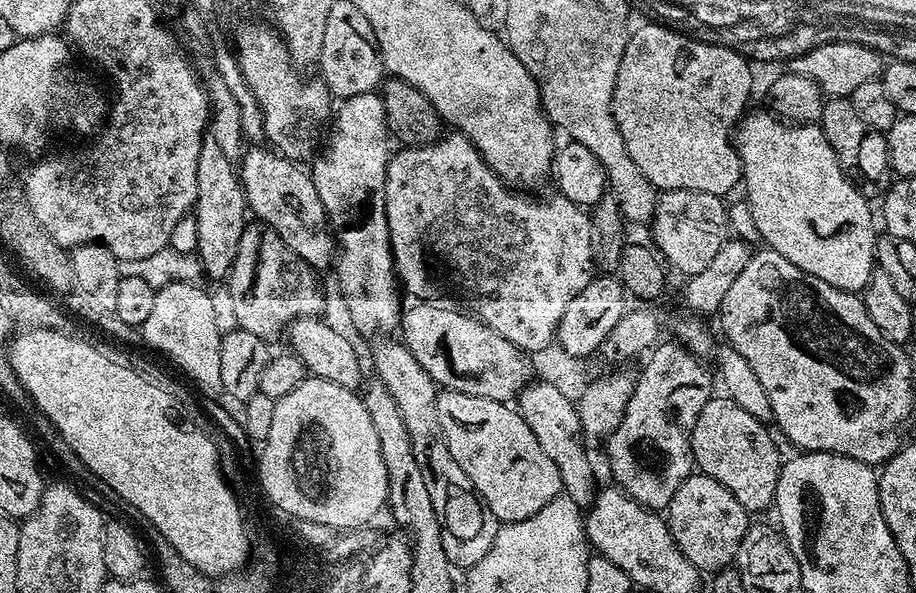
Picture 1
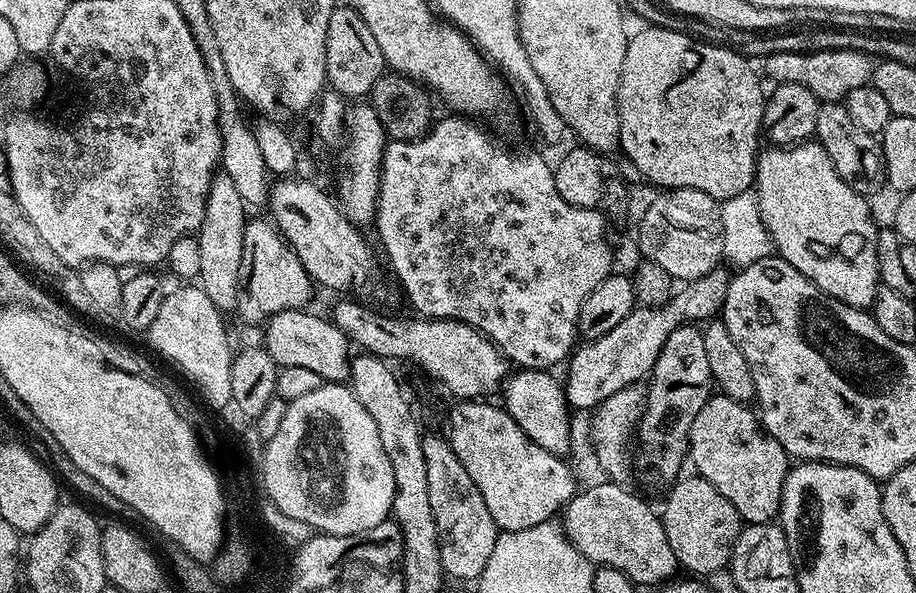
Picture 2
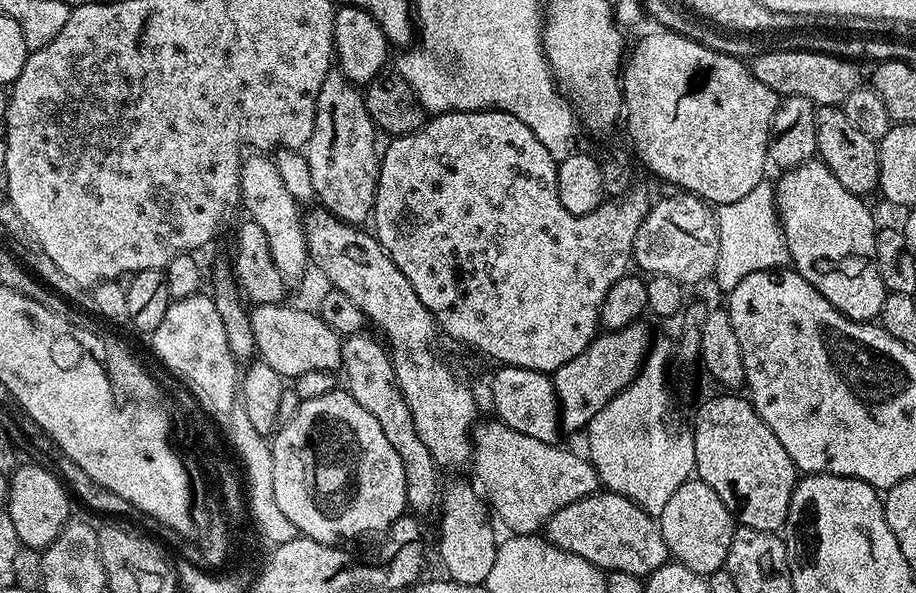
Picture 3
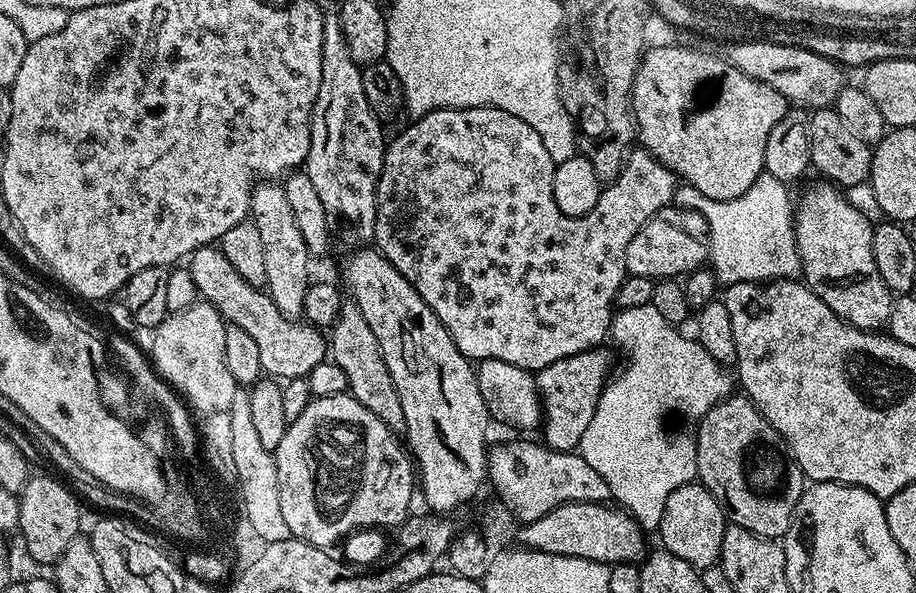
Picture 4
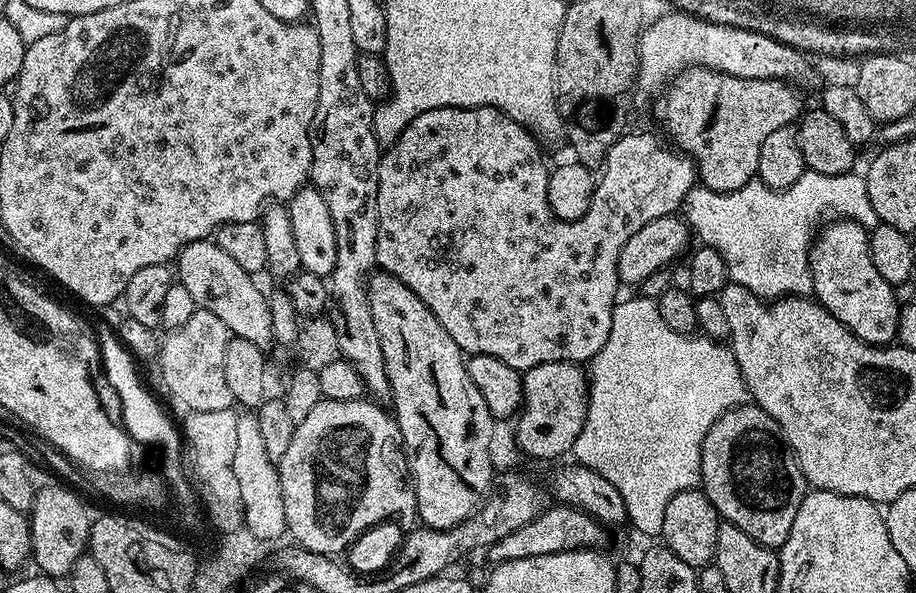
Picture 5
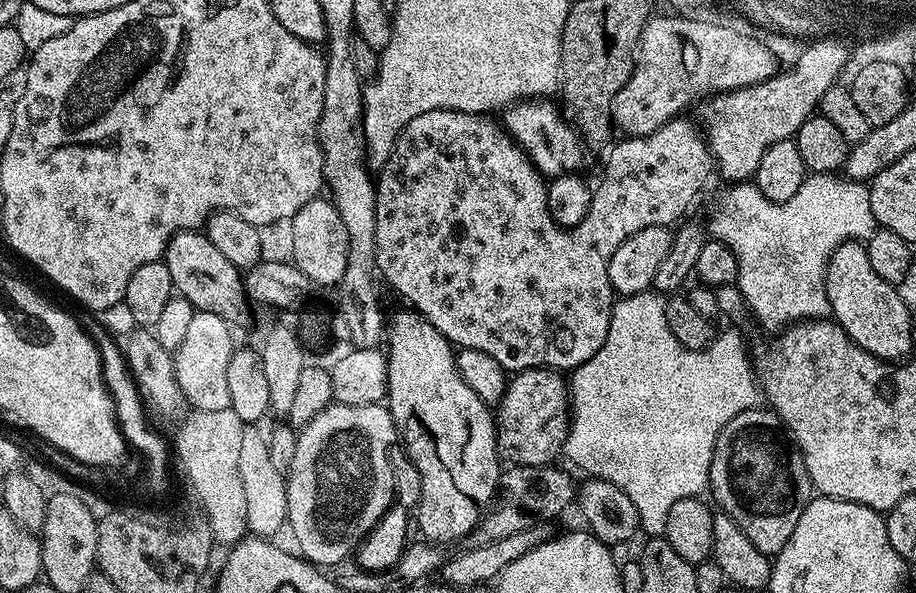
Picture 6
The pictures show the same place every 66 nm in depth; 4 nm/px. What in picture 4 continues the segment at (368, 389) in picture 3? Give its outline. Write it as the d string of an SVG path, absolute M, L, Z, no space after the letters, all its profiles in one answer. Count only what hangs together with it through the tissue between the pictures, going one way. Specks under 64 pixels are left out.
M341 303L340 315L330 328L330 359L342 366L351 396L362 402L362 406L366 406L366 410L370 410L370 414L374 414L374 418L381 420L391 432L403 433L406 417L402 414L402 401L398 398L394 378L390 378L390 370L386 370L374 330L370 330L366 318L362 318L362 310L358 310L356 304Z

